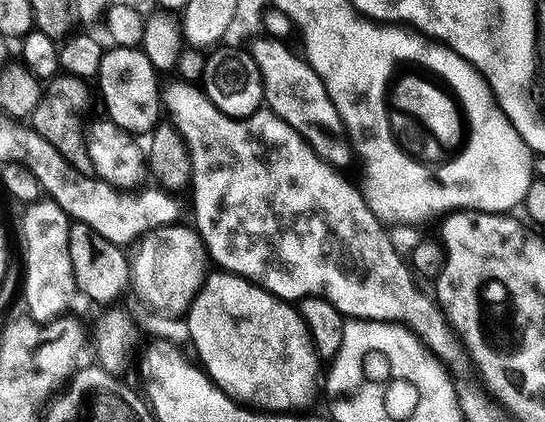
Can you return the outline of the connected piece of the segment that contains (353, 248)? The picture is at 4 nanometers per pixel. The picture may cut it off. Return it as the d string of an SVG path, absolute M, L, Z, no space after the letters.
M183 80L167 83L166 93L162 98L162 106L166 111L176 131L180 133L186 145L188 145L188 154L192 158L192 180L190 191L192 190L192 206L196 212L196 223L194 229L199 234L201 241L207 250L207 257L217 262L221 271L237 274L246 280L250 280L255 286L261 286L263 290L268 290L276 298L283 298L285 302L293 304L299 303L303 298L321 297L325 298L338 312L343 314L345 319L355 320L364 318L368 322L397 322L399 326L404 326L412 331L417 338L423 342L425 348L435 358L440 359L453 375L459 376L470 362L466 357L464 343L461 342L459 335L452 329L448 318L440 311L440 304L431 293L428 294L419 286L417 275L414 273L411 265L402 255L396 251L396 246L392 243L392 238L387 234L385 223L380 221L380 217L368 206L367 197L359 194L346 179L343 178L341 171L332 166L326 160L322 160L314 152L314 148L302 135L294 132L286 120L282 120L274 111L267 108L261 108L252 114L249 118L229 118L218 108L214 108L212 101L204 95L203 89L199 85Z

